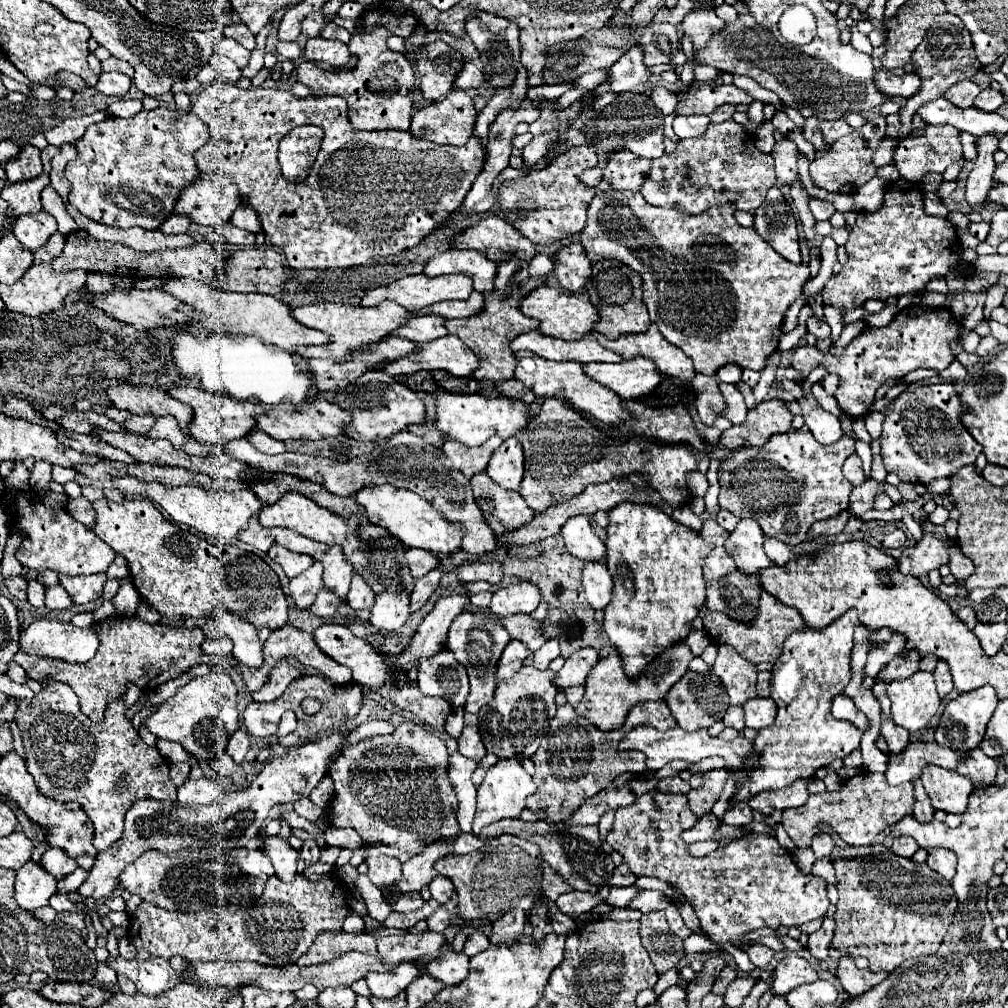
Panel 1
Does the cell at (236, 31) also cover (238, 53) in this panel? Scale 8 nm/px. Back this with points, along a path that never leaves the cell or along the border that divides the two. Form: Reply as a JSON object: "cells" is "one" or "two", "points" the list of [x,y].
{"cells":"two","points":[[224,36],[230,37],[231,39],[235,39],[235,41],[238,41],[241,45],[243,45],[243,47],[246,47],[247,49],[251,50]]}

